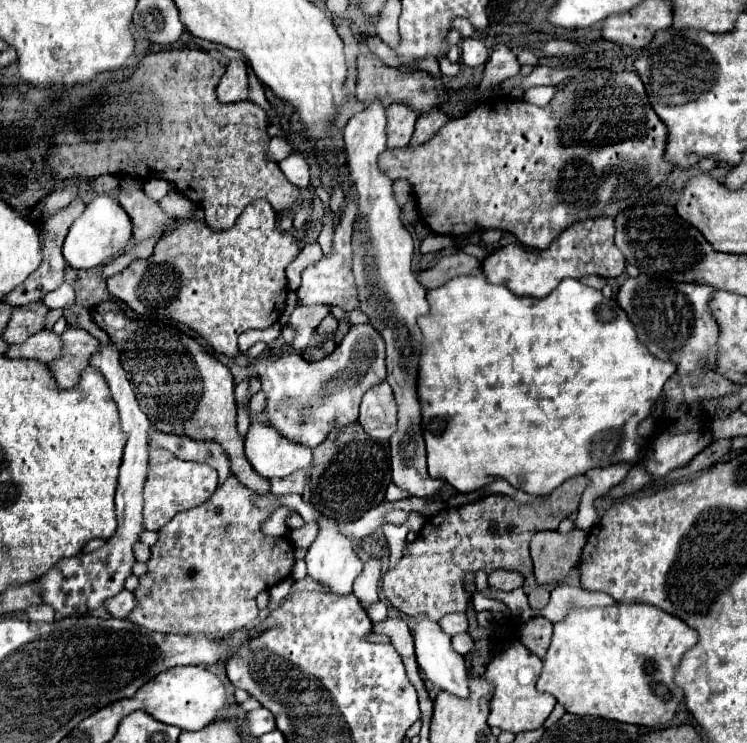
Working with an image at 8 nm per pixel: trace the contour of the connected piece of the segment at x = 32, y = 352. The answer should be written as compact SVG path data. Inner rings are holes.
M42 329L40 333L24 341L24 345L8 345L4 355L10 359L36 359L40 363L50 363L52 359L62 355L60 347L60 335Z

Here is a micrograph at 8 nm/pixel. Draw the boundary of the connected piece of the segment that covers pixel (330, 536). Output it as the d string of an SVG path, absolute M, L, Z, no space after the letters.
M318 519L316 521L320 527L320 533L316 537L316 541L310 545L308 555L306 555L306 565L308 565L308 573L318 581L330 587L330 593L338 593L338 595L346 595L352 593L352 583L354 579L360 575L362 571L362 559L356 553L356 547L352 543L352 539L348 539L342 533L340 521L336 519Z

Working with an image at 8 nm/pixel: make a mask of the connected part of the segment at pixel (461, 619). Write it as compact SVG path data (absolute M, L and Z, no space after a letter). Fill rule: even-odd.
M452 613L452 615L446 615L444 619L438 621L442 631L448 633L448 635L456 635L456 633L462 633L462 631L468 631L468 619L466 619L466 613Z

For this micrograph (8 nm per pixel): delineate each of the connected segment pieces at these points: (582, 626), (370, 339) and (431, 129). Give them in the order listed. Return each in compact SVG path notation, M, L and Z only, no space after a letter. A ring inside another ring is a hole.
M616 601L608 607L572 607L562 621L554 623L552 643L536 687L538 691L552 693L574 715L594 715L642 727L666 725L682 703L682 691L672 681L676 665L696 641L698 633L692 627L654 605Z
M370 323L352 325L334 353L320 361L306 361L300 353L284 353L278 359L256 359L252 373L260 377L268 397L268 423L290 441L318 447L330 429L356 421L362 395L386 379L386 347Z
M432 111L430 115L420 115L418 123L416 123L416 131L414 131L408 147L418 147L418 145L424 145L426 141L430 141L446 121L448 121L448 117L442 111Z

